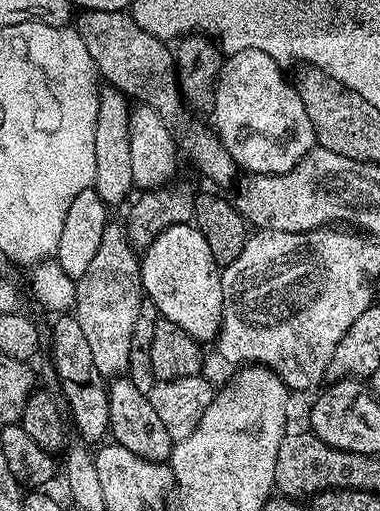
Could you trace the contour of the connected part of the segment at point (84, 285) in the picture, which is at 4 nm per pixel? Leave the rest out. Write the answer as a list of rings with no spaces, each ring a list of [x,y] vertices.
[[[122,222],[107,223],[98,252],[81,279],[76,280],[76,285],[75,314],[87,337],[91,357],[95,357],[95,369],[106,377],[117,377],[128,372],[131,337],[135,321],[141,316],[143,292],[140,256],[129,242],[128,230]]]

